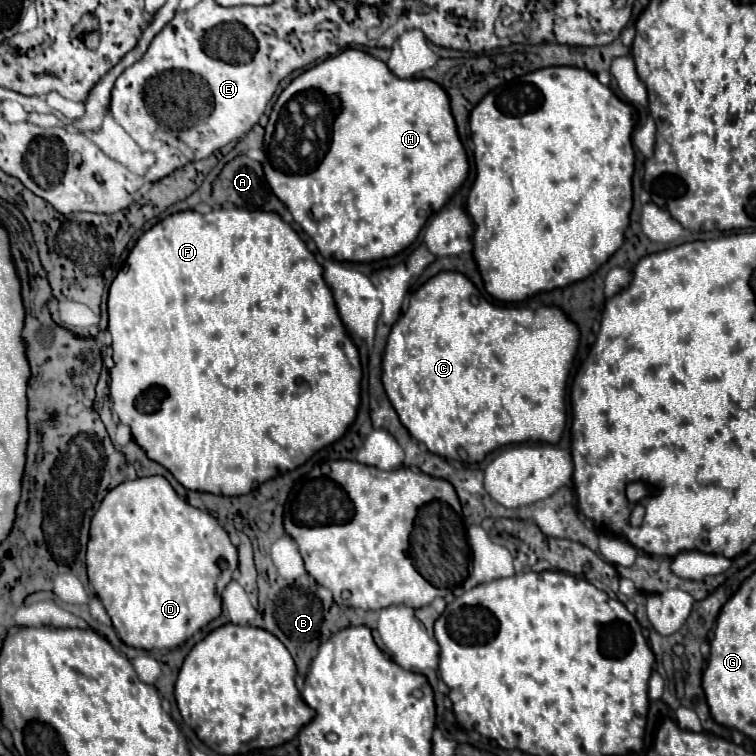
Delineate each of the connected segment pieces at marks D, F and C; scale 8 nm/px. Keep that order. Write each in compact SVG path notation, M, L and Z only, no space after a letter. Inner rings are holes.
M164 476L126 480L112 488L90 524L86 550L90 584L112 618L118 636L132 648L160 650L184 644L196 630L222 612L222 590L234 578L238 552L228 532L208 512L180 498Z
M222 208L200 214L194 210L184 210L158 222L136 242L124 270L120 270L114 278L108 294L108 314L108 330L112 334L112 350L116 362L116 366L110 370L112 410L116 410L122 424L132 428L136 444L146 450L148 458L168 468L174 478L188 490L222 496L248 494L262 482L298 468L320 448L340 440L348 426L356 420L362 380L360 352L338 316L332 292L324 282L324 268L316 262L314 254L306 248L302 238L276 212ZM166 388L174 388L174 404L162 404L168 398Z
M440 272L432 276L426 284L422 284L410 298L408 310L402 314L402 318L394 324L384 360L382 360L382 382L386 388L386 394L398 412L402 424L408 428L408 432L422 442L432 454L438 454L448 460L460 460L468 464L478 464L486 458L486 454L494 452L496 448L508 446L508 444L522 444L522 442L548 442L548 444L558 444L566 426L566 380L570 366L576 356L576 348L580 342L580 330L578 326L556 306L540 306L536 310L532 308L516 308L516 306L502 306L502 304L492 304L482 294L478 288L460 272Z

